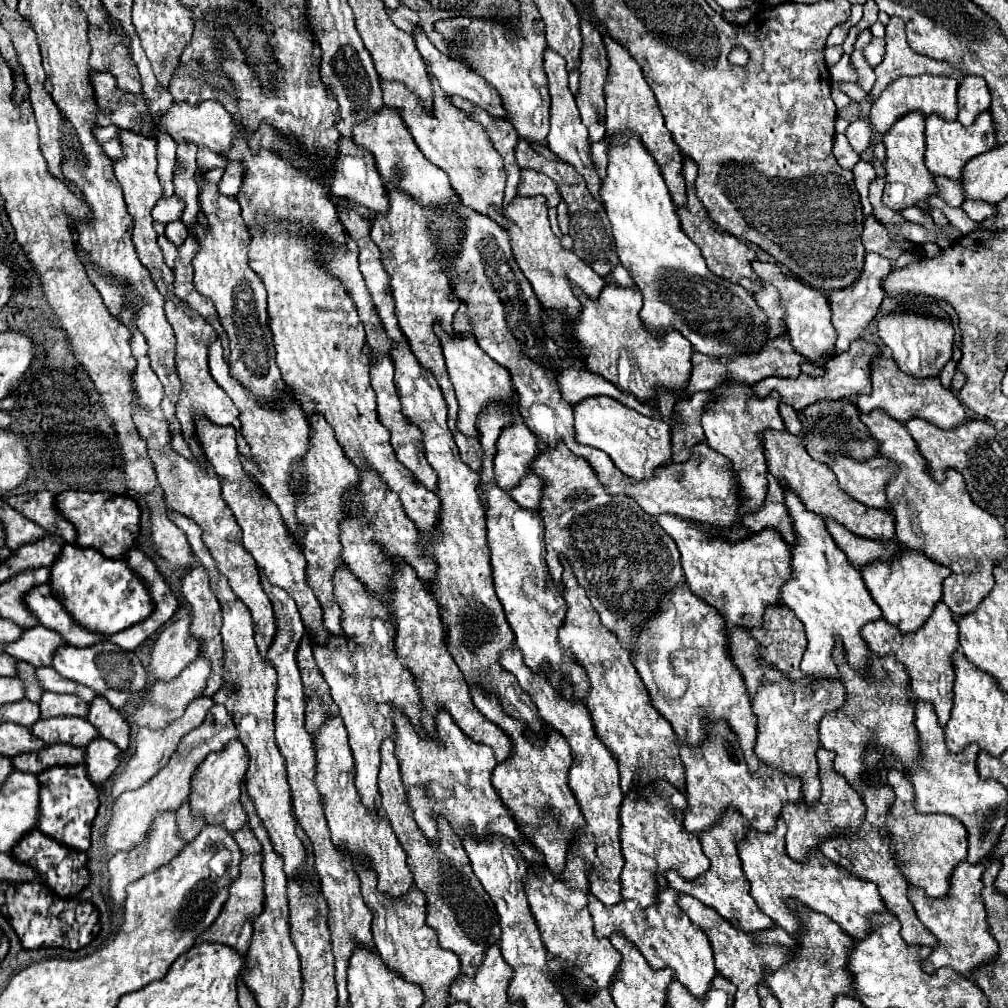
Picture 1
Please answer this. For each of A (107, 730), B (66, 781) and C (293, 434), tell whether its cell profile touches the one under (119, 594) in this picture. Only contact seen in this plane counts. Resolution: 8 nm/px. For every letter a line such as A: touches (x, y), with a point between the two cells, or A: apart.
A: apart
B: apart
C: apart

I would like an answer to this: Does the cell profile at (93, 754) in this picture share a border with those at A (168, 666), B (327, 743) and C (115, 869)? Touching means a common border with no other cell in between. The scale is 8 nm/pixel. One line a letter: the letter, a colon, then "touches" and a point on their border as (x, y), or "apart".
A: apart
B: apart
C: apart

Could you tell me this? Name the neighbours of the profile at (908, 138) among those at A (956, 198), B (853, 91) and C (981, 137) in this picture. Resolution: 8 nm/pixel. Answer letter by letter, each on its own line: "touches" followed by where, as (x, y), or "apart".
A: touches (935, 184)
B: apart
C: touches (924, 148)

